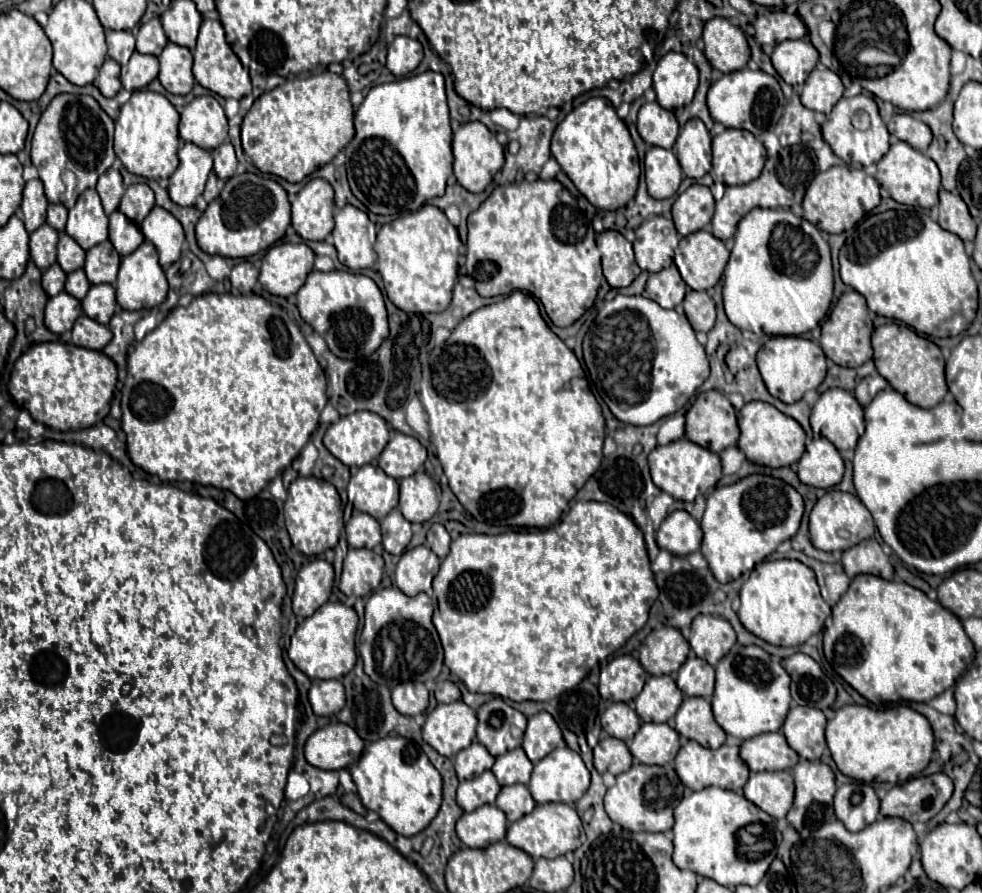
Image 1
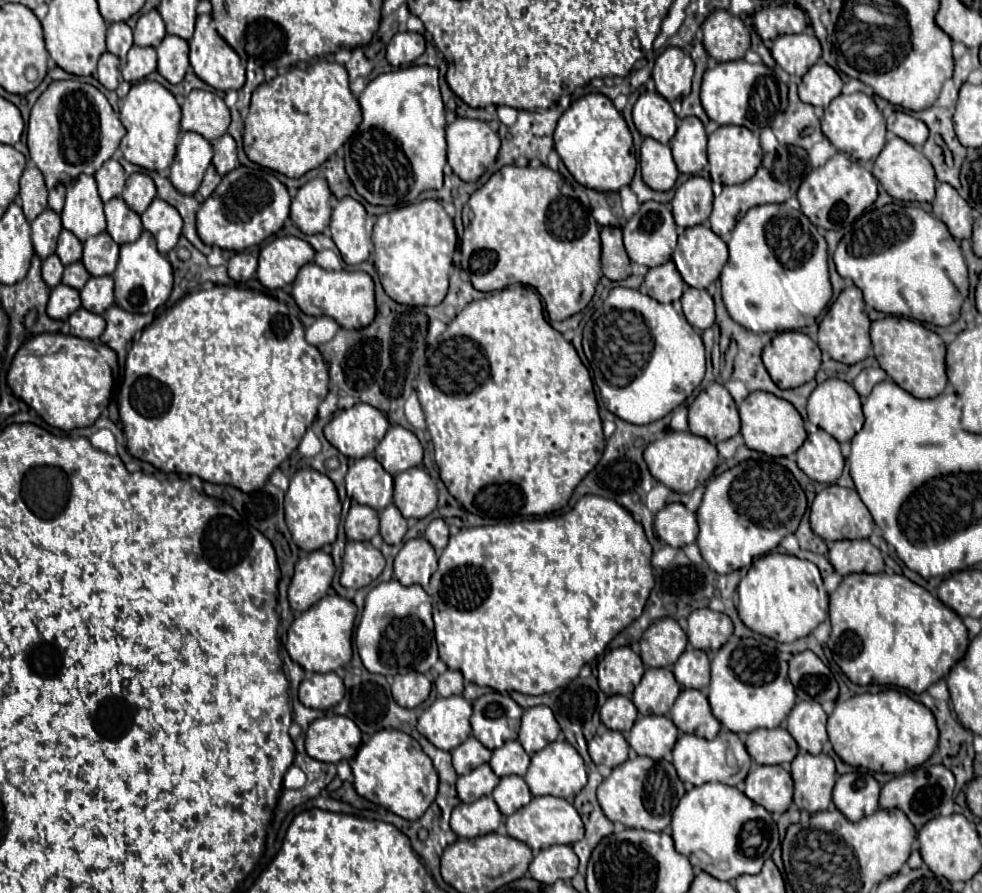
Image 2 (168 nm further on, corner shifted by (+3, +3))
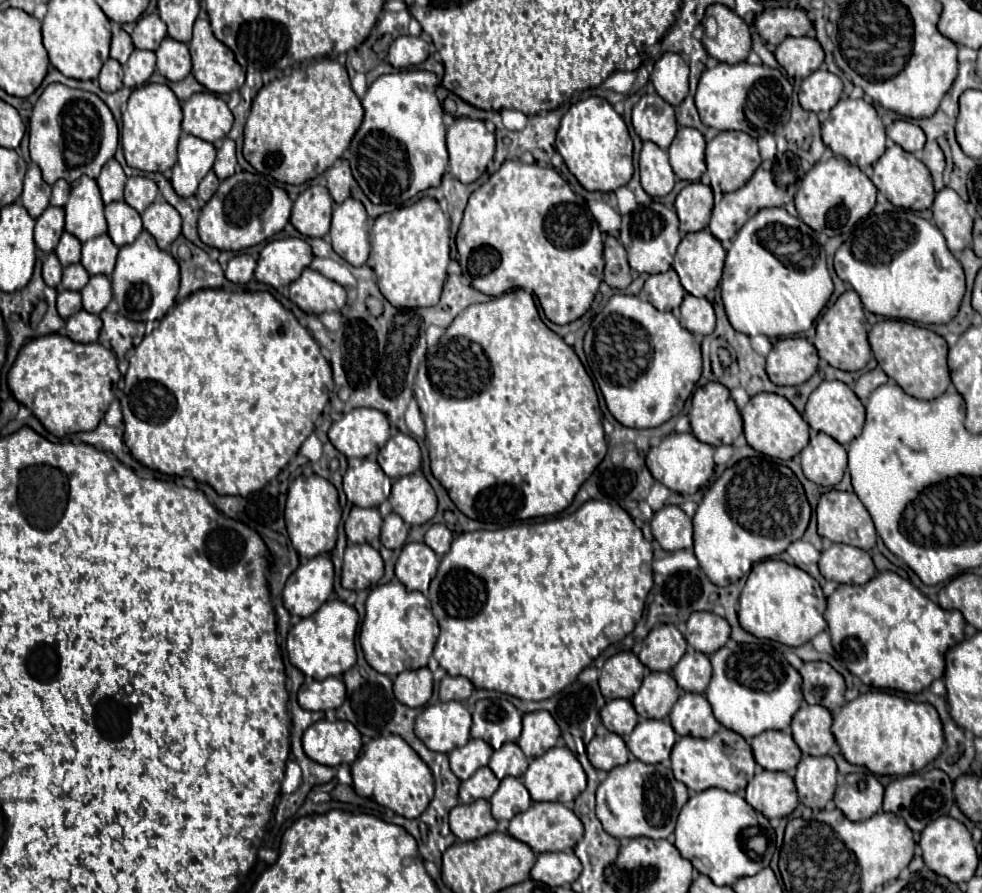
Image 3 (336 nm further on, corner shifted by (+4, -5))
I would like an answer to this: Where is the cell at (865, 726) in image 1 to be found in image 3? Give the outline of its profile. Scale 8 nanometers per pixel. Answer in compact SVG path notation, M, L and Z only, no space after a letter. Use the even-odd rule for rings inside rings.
M868 691L864 695L858 695L854 701L846 703L840 713L834 717L832 723L832 735L844 755L844 759L852 765L866 767L868 771L876 775L910 775L920 769L924 769L928 763L932 763L944 743L944 733L940 725L940 717L936 709L928 703L914 703L910 699L902 699L898 695L888 695L882 691Z

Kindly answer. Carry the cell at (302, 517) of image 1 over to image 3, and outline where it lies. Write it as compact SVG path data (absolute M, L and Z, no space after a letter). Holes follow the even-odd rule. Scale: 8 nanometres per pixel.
M302 475L294 479L286 499L284 519L286 519L290 541L300 557L310 559L316 555L330 553L336 545L336 531L338 531L340 517L342 517L342 507L338 503L338 493L330 481L318 475L310 475L310 477Z

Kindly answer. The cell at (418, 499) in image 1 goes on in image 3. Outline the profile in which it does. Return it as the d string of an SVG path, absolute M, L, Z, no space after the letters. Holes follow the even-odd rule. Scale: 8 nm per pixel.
M418 471L408 477L400 477L392 481L392 493L388 497L392 509L404 519L408 525L424 525L436 513L436 493L426 481L426 477Z

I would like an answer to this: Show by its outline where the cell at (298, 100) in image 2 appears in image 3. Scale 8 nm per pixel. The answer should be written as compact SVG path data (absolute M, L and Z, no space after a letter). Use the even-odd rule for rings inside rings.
M322 59L262 87L252 101L244 135L244 159L282 183L302 185L322 175L350 145L364 117L344 65Z

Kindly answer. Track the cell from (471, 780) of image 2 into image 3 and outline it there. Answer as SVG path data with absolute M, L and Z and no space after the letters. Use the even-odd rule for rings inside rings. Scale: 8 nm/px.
M482 767L470 779L460 783L460 799L462 803L474 803L476 799L490 799L492 793L498 789L498 785L500 781L496 779L496 775L488 767Z

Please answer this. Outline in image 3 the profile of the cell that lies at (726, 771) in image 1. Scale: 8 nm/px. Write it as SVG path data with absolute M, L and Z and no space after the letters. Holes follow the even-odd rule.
M720 729L710 739L694 739L680 737L672 747L672 773L678 781L682 781L692 791L704 791L710 787L718 787L730 793L742 793L746 789L748 779L754 777L754 757L750 745L730 729Z

